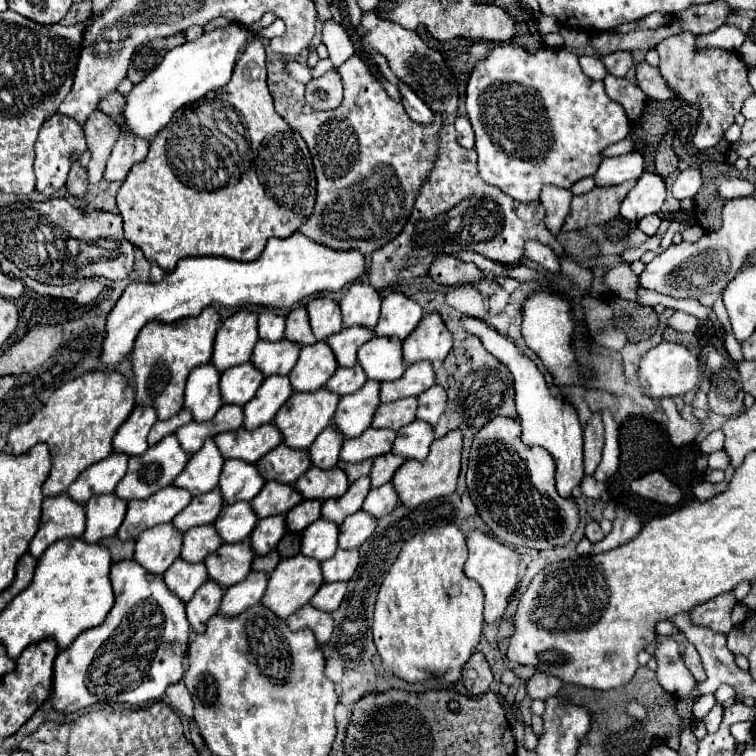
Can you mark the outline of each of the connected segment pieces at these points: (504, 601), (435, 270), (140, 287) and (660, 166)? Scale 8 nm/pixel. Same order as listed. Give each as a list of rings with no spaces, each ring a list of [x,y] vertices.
[[[475,530],[467,536],[467,546],[469,546],[469,558],[465,562],[465,574],[483,588],[483,592],[485,592],[485,622],[495,624],[505,616],[509,598],[513,596],[513,592],[517,590],[519,582],[525,576],[525,566],[521,564],[521,558],[515,550],[499,544],[495,538],[489,538],[479,530]]]
[[[439,256],[435,258],[429,276],[443,286],[477,286],[485,276],[473,262],[461,262],[457,258]]]
[[[295,232],[289,238],[269,238],[263,254],[255,262],[235,262],[217,256],[199,256],[179,260],[175,270],[157,284],[133,282],[125,288],[105,322],[105,342],[101,344],[101,370],[115,370],[133,350],[139,330],[149,322],[175,322],[187,316],[199,316],[207,306],[251,308],[267,306],[289,310],[303,304],[307,296],[339,292],[361,276],[369,274],[365,256],[359,250],[329,250],[305,234]]]
[[[667,134],[655,150],[655,166],[657,166],[655,172],[661,174],[663,178],[667,178],[677,168],[677,162],[679,162],[679,158],[675,156],[675,152],[671,148],[671,136]]]

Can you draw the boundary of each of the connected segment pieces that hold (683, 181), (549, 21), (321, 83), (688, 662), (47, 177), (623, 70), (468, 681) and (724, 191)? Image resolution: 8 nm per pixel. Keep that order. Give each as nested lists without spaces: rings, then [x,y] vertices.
[[[687,168],[679,174],[679,178],[675,180],[671,192],[677,200],[685,200],[685,198],[693,198],[701,188],[701,174],[697,168]]]
[[[539,14],[539,16],[537,16],[537,30],[539,30],[541,34],[555,32],[555,30],[559,30],[559,22],[557,22],[553,16],[543,16],[543,14]]]
[[[329,70],[325,76],[305,84],[305,102],[317,112],[335,110],[343,100],[343,86],[337,70]]]
[[[687,646],[685,652],[683,652],[683,660],[685,660],[685,666],[691,670],[691,674],[695,676],[697,682],[703,682],[705,680],[705,672],[701,668],[701,660],[699,660],[699,654],[695,650],[695,646]]]
[[[55,114],[51,116],[43,126],[41,126],[41,132],[39,132],[39,138],[35,142],[35,174],[37,174],[37,192],[43,194],[43,196],[53,196],[61,186],[65,186],[67,182],[67,174],[73,166],[73,162],[87,150],[87,144],[85,144],[85,136],[83,136],[83,130],[81,126],[71,120],[71,118],[65,118],[61,114]]]
[[[623,50],[623,52],[615,52],[615,54],[603,56],[603,64],[605,64],[609,74],[625,76],[635,62],[633,62],[633,54],[629,50]]]
[[[473,652],[469,662],[463,668],[463,684],[473,696],[481,696],[489,690],[489,684],[493,682],[493,672],[481,652]]]
[[[719,176],[717,188],[719,188],[719,194],[727,200],[751,196],[755,192],[755,188],[747,180],[739,180],[739,178],[731,178],[731,176]]]

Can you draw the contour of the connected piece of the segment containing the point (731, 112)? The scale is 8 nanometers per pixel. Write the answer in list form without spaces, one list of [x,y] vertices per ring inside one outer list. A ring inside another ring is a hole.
[[[689,32],[675,34],[655,46],[659,52],[659,70],[667,86],[677,92],[677,96],[689,104],[697,104],[701,112],[699,130],[693,136],[693,144],[699,150],[713,148],[733,124],[737,112],[741,112],[743,100],[753,94],[753,88],[747,82],[747,68],[741,62],[737,52],[707,48],[695,50],[695,36]]]

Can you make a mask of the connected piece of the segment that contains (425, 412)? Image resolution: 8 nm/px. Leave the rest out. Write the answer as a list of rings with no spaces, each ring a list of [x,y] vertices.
[[[431,386],[419,396],[419,406],[417,406],[417,420],[423,420],[431,426],[437,424],[441,412],[445,410],[447,404],[447,394],[441,386]]]

